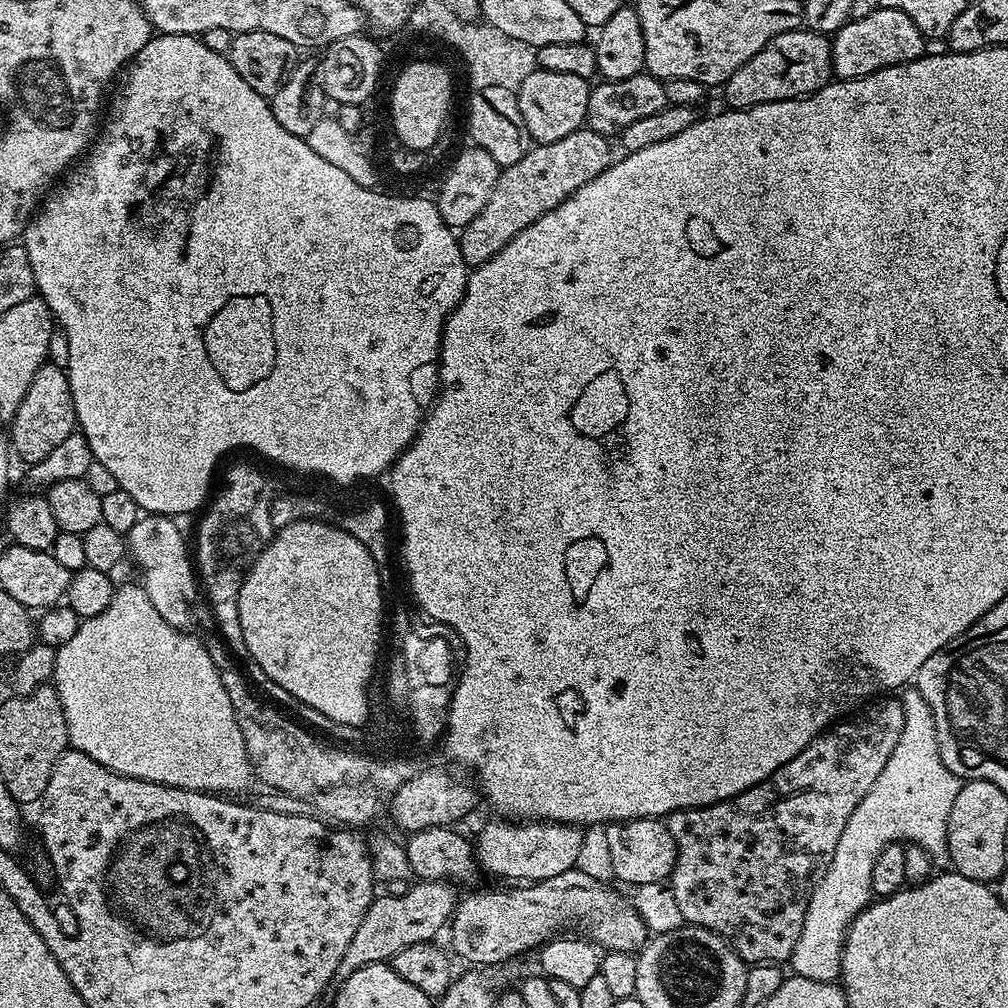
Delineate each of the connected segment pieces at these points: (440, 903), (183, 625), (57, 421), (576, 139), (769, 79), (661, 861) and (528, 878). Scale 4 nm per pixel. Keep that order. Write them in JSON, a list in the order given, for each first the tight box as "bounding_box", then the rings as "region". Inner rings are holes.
[{"bounding_box":[336,879,458,977],"region":[[[421,879],[413,883],[410,892],[402,894],[402,898],[377,895],[366,910],[366,918],[362,918],[362,926],[358,926],[346,954],[342,954],[342,962],[336,971],[337,977],[354,974],[354,970],[362,970],[362,966],[391,961],[392,956],[398,954],[398,950],[406,950],[406,946],[435,941],[436,935],[443,928],[445,931],[458,903],[458,896],[452,893],[452,888],[451,883],[443,880]]]},{"bounding_box":[126,515,198,630],"region":[[[141,515],[138,522],[134,522],[134,530],[126,534],[126,552],[134,563],[140,567],[139,579],[142,581],[144,593],[154,602],[154,610],[170,622],[170,626],[181,630],[191,629],[192,619],[196,616],[196,592],[198,596],[198,576],[194,571],[194,560],[190,555],[190,544],[184,541],[180,528],[175,519],[170,516]]]},{"bounding_box":[10,363,77,466],"region":[[[44,363],[34,374],[34,382],[30,382],[30,390],[26,390],[26,398],[18,406],[10,421],[10,448],[17,457],[25,460],[25,465],[31,466],[42,462],[42,458],[49,456],[64,439],[70,438],[70,434],[77,431],[76,411],[74,410],[74,398],[70,390],[67,371],[53,364]]]},{"bounding_box":[459,126,614,269],"region":[[[585,126],[574,130],[574,134],[566,134],[566,138],[558,138],[558,142],[536,144],[529,148],[526,154],[522,154],[522,158],[518,158],[518,162],[503,169],[490,198],[486,201],[486,206],[482,206],[482,210],[478,210],[478,218],[474,218],[474,222],[470,222],[459,233],[462,258],[468,263],[469,269],[482,266],[490,258],[494,258],[494,254],[498,254],[498,250],[502,250],[502,246],[506,246],[506,242],[510,242],[518,233],[526,230],[526,226],[538,222],[538,218],[542,214],[546,214],[550,210],[554,210],[554,206],[566,202],[566,198],[570,198],[570,194],[574,194],[574,190],[586,186],[586,182],[598,178],[598,174],[602,174],[602,170],[606,170],[614,162],[612,148],[608,144],[611,144],[609,137],[598,134],[593,128]]]},{"bounding_box":[722,30,833,109],"region":[[[797,30],[778,34],[750,62],[738,66],[722,86],[729,109],[753,108],[771,100],[798,100],[822,90],[833,79],[832,42],[825,33]]]},{"bounding_box":[603,818,676,886],"region":[[[638,818],[609,824],[603,829],[604,844],[608,847],[608,860],[612,863],[612,872],[624,884],[635,886],[646,882],[665,883],[671,877],[676,865],[676,843],[670,834],[667,823],[660,818]]]},{"bounding_box":[474,818,584,882],"region":[[[495,818],[477,836],[474,836],[474,855],[479,867],[496,876],[505,876],[508,882],[539,882],[566,874],[577,867],[584,852],[583,827],[575,824],[551,822],[513,822]]]}]

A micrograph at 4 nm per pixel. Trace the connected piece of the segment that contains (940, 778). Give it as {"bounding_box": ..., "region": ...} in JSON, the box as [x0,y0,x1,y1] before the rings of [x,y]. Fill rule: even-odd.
{"bounding_box":[790,690,962,982],"region":[[[915,690],[908,691],[902,696],[904,725],[898,738],[898,746],[894,746],[894,754],[890,754],[886,770],[878,774],[878,782],[874,782],[870,794],[866,794],[866,798],[858,802],[854,814],[850,814],[850,822],[846,822],[846,830],[842,830],[842,838],[838,838],[838,850],[834,850],[834,858],[828,861],[828,869],[813,887],[812,896],[808,900],[802,934],[798,934],[798,946],[794,946],[790,961],[791,971],[802,978],[814,978],[814,982],[833,982],[839,977],[848,927],[852,925],[854,917],[867,908],[873,899],[870,870],[874,870],[874,858],[882,854],[887,844],[917,844],[937,869],[944,870],[949,867],[948,819],[950,806],[954,806],[954,798],[958,798],[962,781],[948,769],[946,762],[942,762],[942,754],[938,750],[938,734],[934,730],[934,714],[926,698],[922,698],[922,694]]]}

